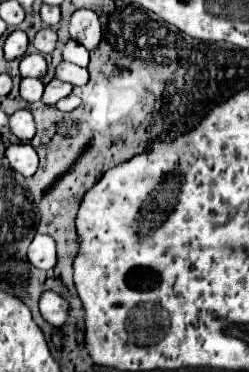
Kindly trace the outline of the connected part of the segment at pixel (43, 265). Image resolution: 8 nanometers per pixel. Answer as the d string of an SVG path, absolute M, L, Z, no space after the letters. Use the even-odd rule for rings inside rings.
M35 235L35 239L29 245L29 261L37 267L37 269L51 269L57 261L55 255L55 241L49 235Z

